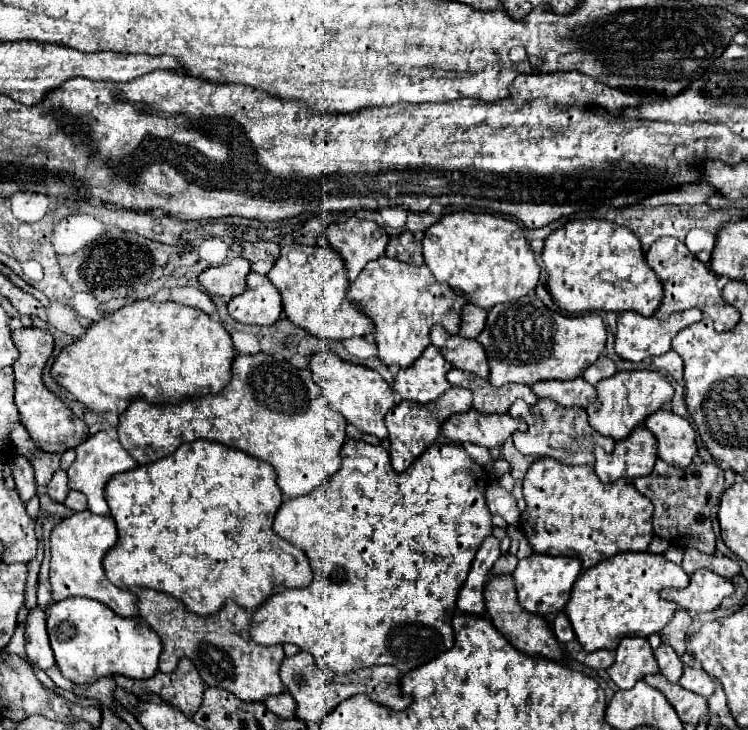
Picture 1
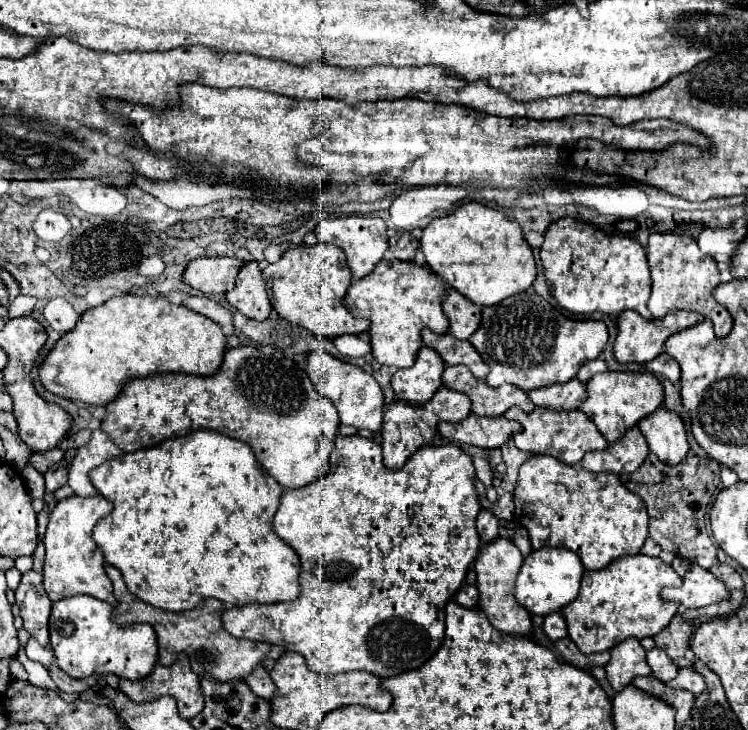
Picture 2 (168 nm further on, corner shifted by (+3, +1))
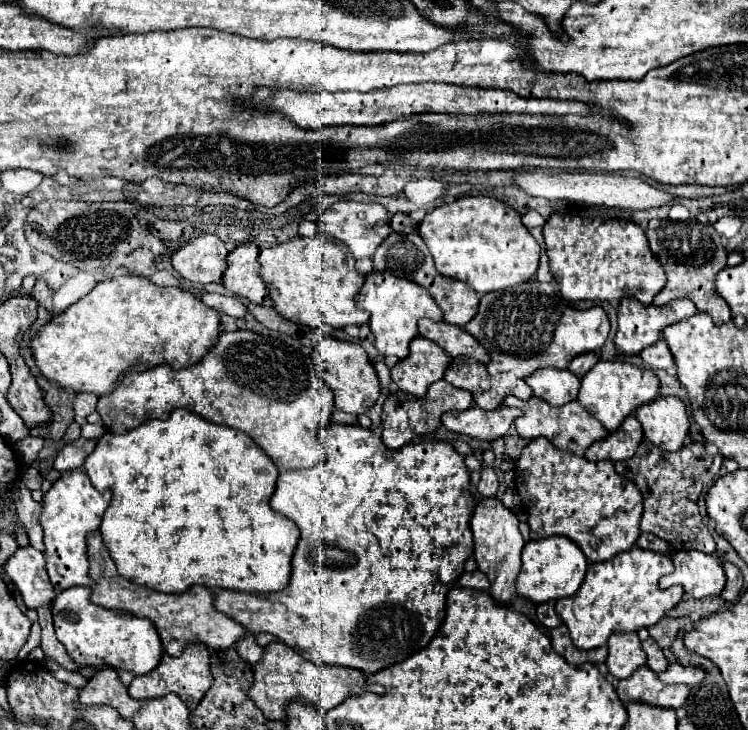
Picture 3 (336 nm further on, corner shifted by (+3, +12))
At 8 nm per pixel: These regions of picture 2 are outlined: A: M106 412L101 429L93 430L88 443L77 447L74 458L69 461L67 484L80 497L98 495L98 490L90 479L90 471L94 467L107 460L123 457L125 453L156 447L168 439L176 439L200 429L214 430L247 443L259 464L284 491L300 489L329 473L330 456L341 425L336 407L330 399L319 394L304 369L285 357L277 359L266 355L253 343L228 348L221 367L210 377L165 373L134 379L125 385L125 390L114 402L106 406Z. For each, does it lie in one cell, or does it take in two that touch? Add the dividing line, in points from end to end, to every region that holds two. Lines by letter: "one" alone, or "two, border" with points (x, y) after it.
A: two, border (100, 429), (113, 441), (125, 452)

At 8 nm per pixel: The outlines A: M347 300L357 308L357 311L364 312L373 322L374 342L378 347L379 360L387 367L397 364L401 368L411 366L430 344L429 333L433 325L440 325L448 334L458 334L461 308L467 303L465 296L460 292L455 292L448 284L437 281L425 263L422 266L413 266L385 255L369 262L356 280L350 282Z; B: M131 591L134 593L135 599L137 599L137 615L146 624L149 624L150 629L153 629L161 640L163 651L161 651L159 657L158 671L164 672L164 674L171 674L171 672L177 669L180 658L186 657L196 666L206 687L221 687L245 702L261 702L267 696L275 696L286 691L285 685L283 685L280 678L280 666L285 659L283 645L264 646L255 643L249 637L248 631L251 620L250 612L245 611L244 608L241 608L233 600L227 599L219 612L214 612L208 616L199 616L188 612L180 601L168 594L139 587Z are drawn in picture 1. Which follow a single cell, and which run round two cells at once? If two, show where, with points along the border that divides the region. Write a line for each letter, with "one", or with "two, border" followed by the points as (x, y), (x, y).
A: one
B: one

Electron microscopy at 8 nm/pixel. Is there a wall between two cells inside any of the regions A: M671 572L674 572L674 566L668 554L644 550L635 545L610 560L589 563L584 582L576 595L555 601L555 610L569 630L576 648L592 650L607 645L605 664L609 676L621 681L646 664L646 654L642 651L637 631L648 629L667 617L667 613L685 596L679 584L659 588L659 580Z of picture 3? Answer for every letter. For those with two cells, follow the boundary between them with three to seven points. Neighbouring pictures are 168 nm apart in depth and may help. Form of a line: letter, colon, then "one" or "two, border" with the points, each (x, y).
A: two, border (636, 633), (634, 631), (612, 633), (606, 640), (607, 644)

